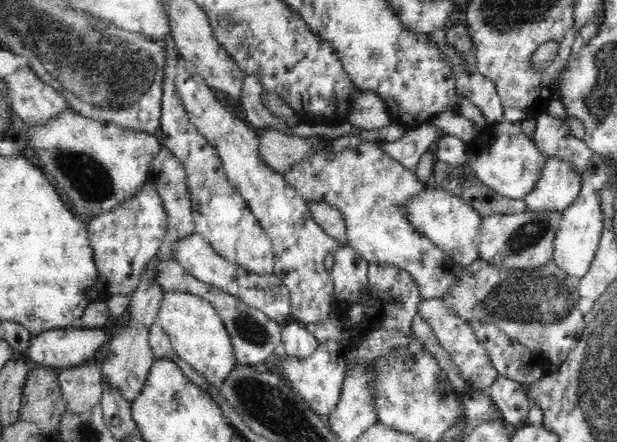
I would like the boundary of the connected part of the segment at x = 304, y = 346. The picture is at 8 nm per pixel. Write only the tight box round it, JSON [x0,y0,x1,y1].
[281,316,319,356]

